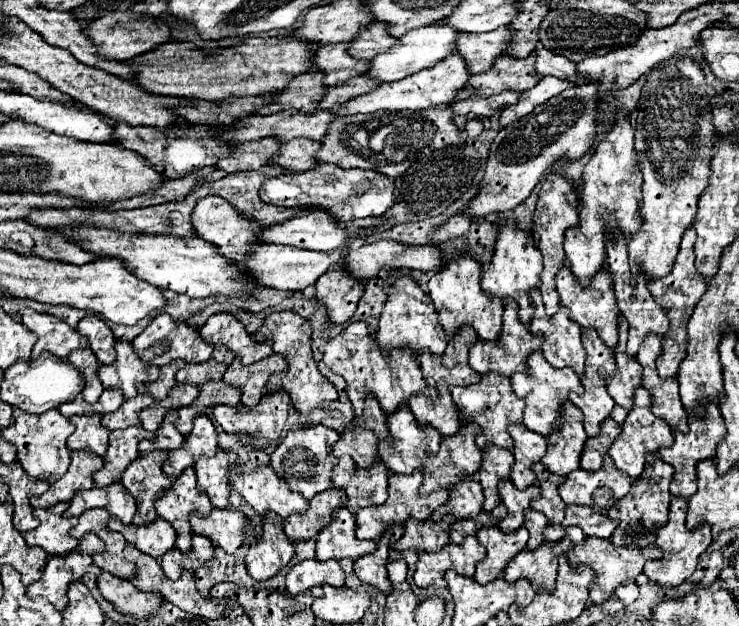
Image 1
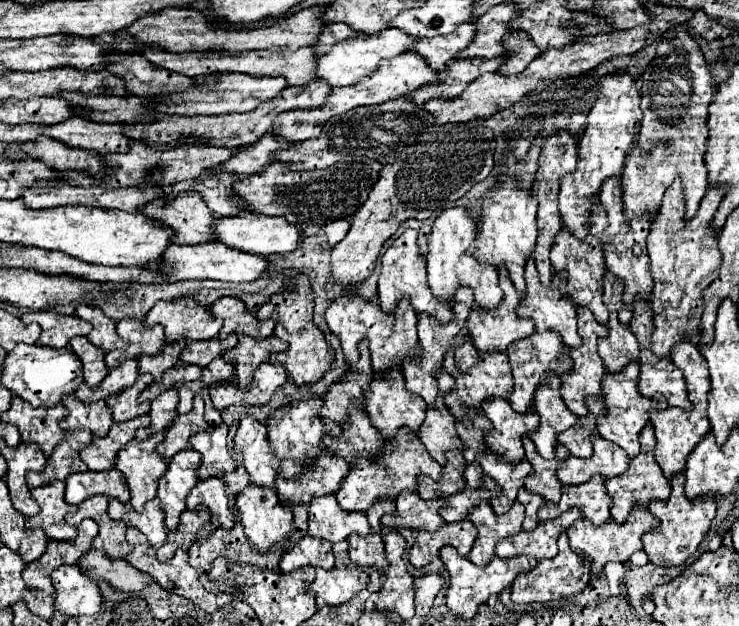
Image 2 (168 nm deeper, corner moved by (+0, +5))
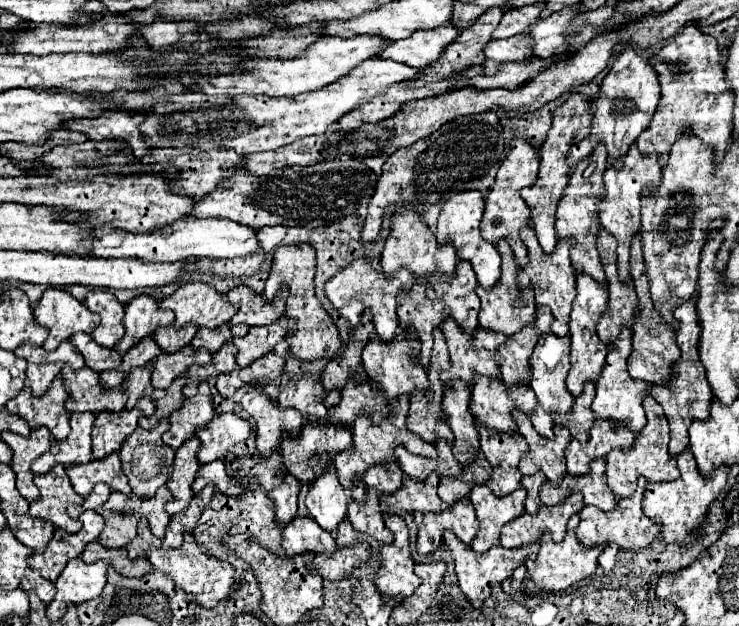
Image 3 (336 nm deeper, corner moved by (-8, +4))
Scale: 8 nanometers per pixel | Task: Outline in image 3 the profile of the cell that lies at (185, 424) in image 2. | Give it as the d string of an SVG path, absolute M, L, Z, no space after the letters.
M200 382L198 394L194 398L184 400L182 408L170 414L170 430L164 432L162 440L170 448L180 448L180 444L196 432L196 428L206 426L214 416L212 408L212 394L206 382Z

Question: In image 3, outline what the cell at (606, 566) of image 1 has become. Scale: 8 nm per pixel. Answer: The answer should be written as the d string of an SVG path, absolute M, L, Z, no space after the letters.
M638 478L638 490L632 496L618 500L616 508L610 512L596 510L596 506L584 506L584 510L580 512L580 524L576 528L576 536L578 536L580 544L606 546L610 542L616 542L624 550L640 550L640 548L648 546L660 534L660 526L656 526L656 522L648 520L646 514L642 512L642 498L644 498L646 484L648 484L646 478Z

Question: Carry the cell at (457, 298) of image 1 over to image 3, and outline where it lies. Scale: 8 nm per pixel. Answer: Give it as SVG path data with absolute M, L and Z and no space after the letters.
M466 190L466 192L454 194L450 200L446 200L442 204L442 212L438 216L436 238L438 238L438 242L452 240L452 244L456 246L458 258L468 260L472 264L472 268L476 272L476 280L484 288L492 288L500 278L500 254L498 254L494 244L486 242L480 236L480 218L482 218L482 214L484 214L484 196L478 190Z

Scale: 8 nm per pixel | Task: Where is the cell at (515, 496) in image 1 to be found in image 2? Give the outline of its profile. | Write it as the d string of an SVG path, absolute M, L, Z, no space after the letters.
M486 451L484 455L478 457L478 463L486 471L486 475L490 475L502 487L502 495L494 497L490 505L496 515L504 515L508 513L508 509L512 509L518 491L524 487L524 479L532 475L532 465L526 459L516 465L496 459L498 457L492 451Z

